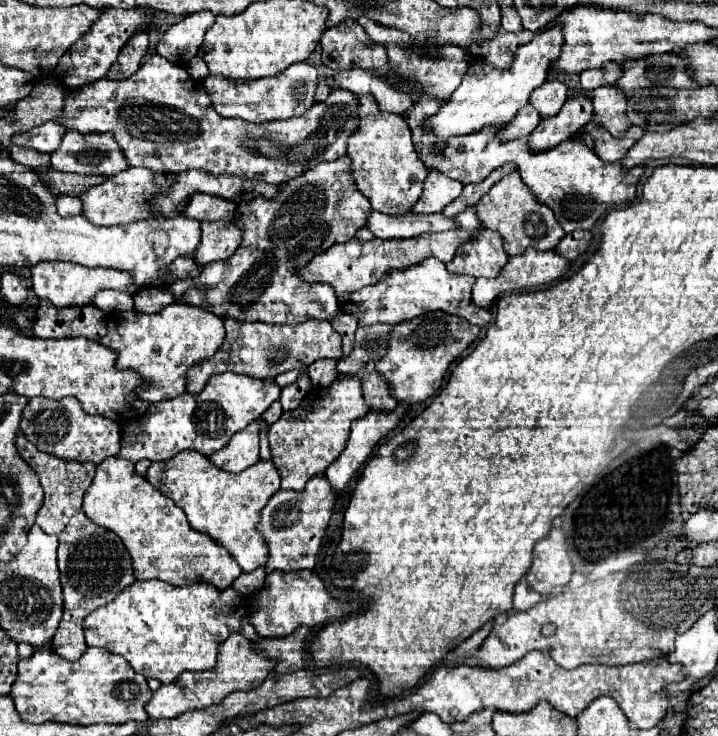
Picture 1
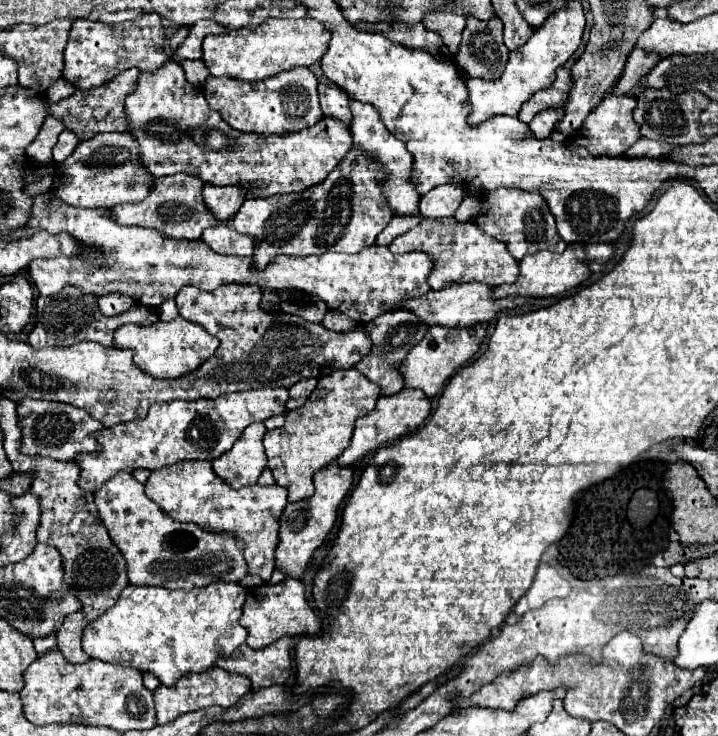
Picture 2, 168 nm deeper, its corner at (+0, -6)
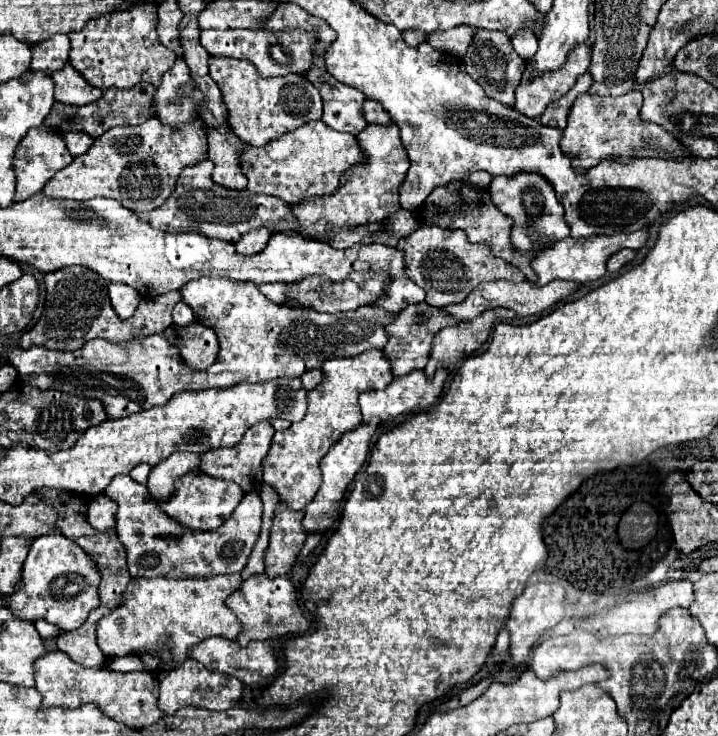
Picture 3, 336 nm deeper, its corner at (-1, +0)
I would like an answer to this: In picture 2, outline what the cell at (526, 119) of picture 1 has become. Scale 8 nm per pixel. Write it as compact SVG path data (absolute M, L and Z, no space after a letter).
M550 108L550 110L538 112L530 122L532 134L538 138L548 138L556 128L556 124L562 120L562 116L564 116L564 108Z

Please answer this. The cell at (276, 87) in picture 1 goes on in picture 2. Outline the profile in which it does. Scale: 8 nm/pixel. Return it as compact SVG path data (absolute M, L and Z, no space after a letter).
M294 68L254 84L236 80L232 76L208 76L202 90L206 90L210 108L220 112L224 122L228 122L234 130L270 136L300 132L322 120L316 86L318 80L308 68Z

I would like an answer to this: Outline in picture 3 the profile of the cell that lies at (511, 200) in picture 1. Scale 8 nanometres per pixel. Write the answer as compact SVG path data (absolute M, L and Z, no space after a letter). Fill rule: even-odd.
M517 174L513 178L507 178L507 176L493 178L489 184L489 194L491 194L491 200L495 200L495 206L505 216L513 218L511 244L517 252L529 254L535 250L543 250L569 236L569 226L563 218L563 206L555 198L553 186L547 180L543 180L539 174ZM531 232L537 232L539 238L533 240L529 236Z

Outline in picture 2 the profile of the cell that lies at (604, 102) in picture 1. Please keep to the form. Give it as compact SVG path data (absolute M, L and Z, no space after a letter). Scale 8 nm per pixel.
M614 94L606 96L602 104L590 112L582 128L574 134L574 142L588 148L590 156L624 156L624 152L640 138L640 128L632 118L634 108L636 108L634 96L614 96Z

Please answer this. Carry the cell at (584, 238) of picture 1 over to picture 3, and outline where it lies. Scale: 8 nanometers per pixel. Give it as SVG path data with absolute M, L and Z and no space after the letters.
M623 248L623 250L615 252L615 254L607 260L607 270L609 270L609 272L615 272L615 270L619 270L623 264L631 262L633 258L635 258L635 252L629 250L629 248Z

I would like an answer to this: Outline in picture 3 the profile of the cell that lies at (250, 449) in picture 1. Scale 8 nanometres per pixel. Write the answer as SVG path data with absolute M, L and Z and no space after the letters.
M257 422L255 426L251 426L251 430L247 430L247 434L243 436L243 442L239 442L239 446L219 448L211 450L207 454L201 454L201 470L205 474L213 476L213 478L237 482L243 492L255 492L263 484L263 466L261 466L261 462L269 452L273 434L275 434L275 430L269 422Z

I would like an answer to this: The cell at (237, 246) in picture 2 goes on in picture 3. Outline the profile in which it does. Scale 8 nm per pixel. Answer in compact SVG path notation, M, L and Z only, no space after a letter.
M267 228L249 230L239 242L233 242L235 252L239 252L239 254L257 254L265 248L269 236L271 236L271 232Z

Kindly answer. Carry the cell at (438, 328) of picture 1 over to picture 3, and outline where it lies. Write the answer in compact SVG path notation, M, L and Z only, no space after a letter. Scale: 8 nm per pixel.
M493 308L479 314L479 318L475 320L447 326L439 334L435 334L431 356L425 366L425 376L433 378L437 366L451 368L457 362L461 362L465 356L479 350L487 342L489 330L493 330L493 326L503 320L499 314L505 314L507 320L515 318L515 314L507 308Z

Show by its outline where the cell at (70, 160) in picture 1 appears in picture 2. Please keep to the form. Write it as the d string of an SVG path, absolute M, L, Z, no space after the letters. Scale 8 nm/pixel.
M130 132L124 134L98 134L78 144L66 162L56 166L54 196L78 208L114 208L118 204L138 204L154 188L154 176L148 172L138 154L138 142Z

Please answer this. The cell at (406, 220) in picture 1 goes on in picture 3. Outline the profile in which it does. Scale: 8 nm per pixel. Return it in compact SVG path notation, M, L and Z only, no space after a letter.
M421 224L415 230L415 234L411 234L411 238L403 238L403 242L399 242L397 248L405 252L407 276L411 276L411 280L415 280L415 284L427 292L425 302L429 306L441 308L445 304L461 302L477 284L487 280L525 280L519 268L507 264L501 258L495 258L489 246L467 242L467 234L463 234L463 230L443 230L441 226Z

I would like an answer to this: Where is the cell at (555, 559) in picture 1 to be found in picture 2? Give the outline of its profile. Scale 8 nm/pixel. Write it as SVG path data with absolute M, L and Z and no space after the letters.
M542 564L536 572L536 578L530 586L530 590L518 600L518 604L514 606L514 614L522 616L524 612L532 610L532 608L540 608L544 602L552 600L552 598L566 598L570 594L570 584L558 576L558 572L548 566Z

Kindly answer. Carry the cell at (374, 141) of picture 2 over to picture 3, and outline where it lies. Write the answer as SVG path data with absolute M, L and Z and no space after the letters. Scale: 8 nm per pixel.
M365 100L363 118L367 120L367 124L379 124L379 126L389 126L391 124L389 114L375 100Z

